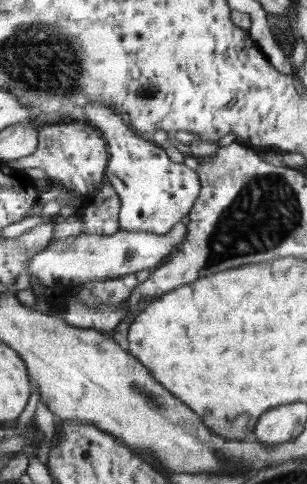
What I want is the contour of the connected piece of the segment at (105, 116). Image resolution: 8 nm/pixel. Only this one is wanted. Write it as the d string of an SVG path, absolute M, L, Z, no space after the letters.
M90 102L85 108L84 116L89 124L102 131L108 143L110 160L106 169L106 178L116 186L121 197L119 218L123 231L167 234L185 216L191 215L195 203L202 194L201 178L195 170L191 170L181 162L173 162L173 158L169 158L169 152L164 150L164 146L160 147L150 138L138 134L131 126L127 126L112 108L100 102Z

